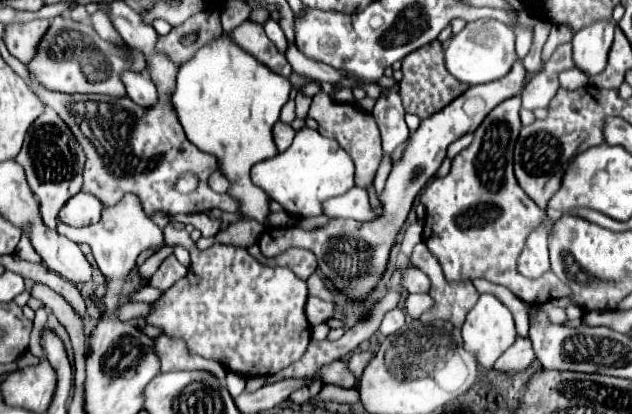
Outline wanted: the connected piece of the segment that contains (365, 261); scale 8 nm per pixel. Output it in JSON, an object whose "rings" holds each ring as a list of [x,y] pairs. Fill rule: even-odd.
{"rings":[[[517,60],[507,76],[493,80],[493,82],[487,82],[487,84],[471,86],[459,98],[455,98],[449,106],[445,106],[437,114],[425,118],[421,122],[421,126],[417,128],[417,132],[411,134],[409,146],[403,154],[403,160],[393,164],[393,170],[387,178],[387,184],[385,184],[383,192],[379,194],[379,200],[383,202],[383,214],[379,220],[357,222],[357,220],[337,218],[329,226],[317,228],[311,232],[305,232],[301,228],[271,228],[269,234],[261,236],[261,240],[259,240],[261,248],[263,250],[269,248],[269,258],[277,256],[279,252],[287,250],[289,246],[307,248],[317,256],[319,268],[325,270],[323,276],[329,282],[333,282],[333,286],[337,290],[341,290],[349,298],[357,298],[357,300],[365,298],[371,292],[371,288],[377,284],[377,280],[381,278],[389,250],[391,250],[391,244],[393,244],[393,238],[399,232],[399,228],[403,226],[403,222],[405,222],[405,218],[413,206],[415,196],[425,188],[425,184],[431,180],[431,176],[441,166],[441,162],[447,154],[447,146],[453,140],[457,140],[469,132],[475,132],[477,126],[483,122],[483,118],[499,102],[503,102],[511,96],[517,96],[525,86],[525,76],[527,76],[527,70],[525,70],[523,62]]]}

